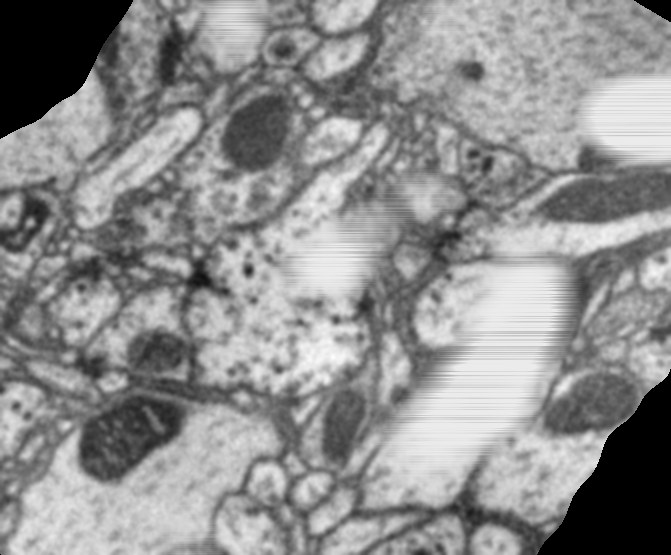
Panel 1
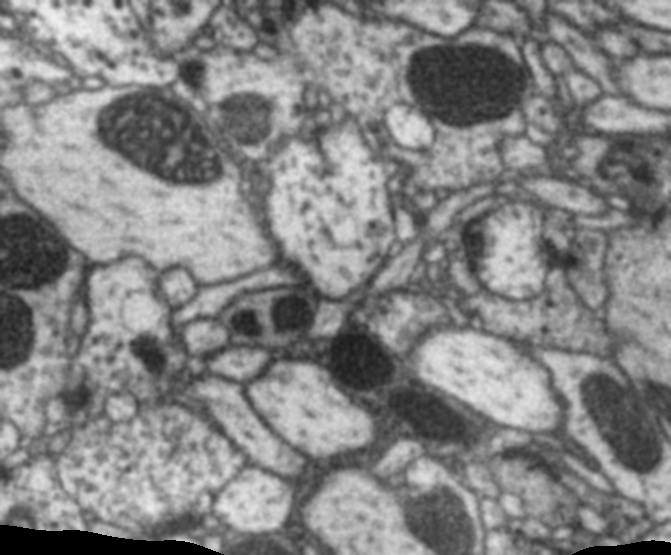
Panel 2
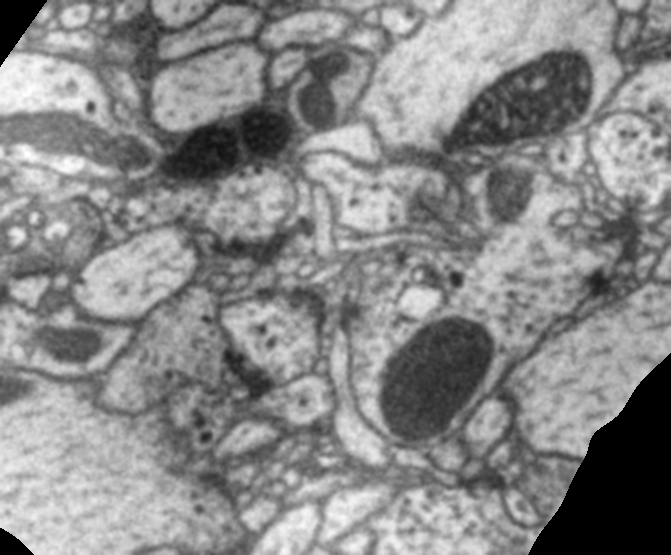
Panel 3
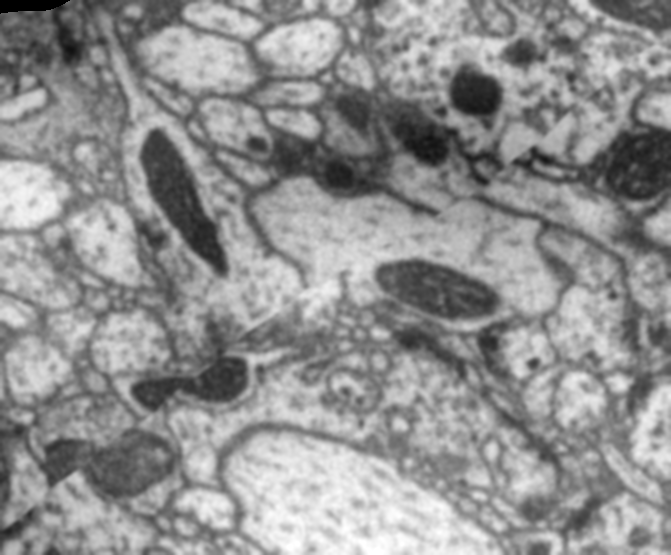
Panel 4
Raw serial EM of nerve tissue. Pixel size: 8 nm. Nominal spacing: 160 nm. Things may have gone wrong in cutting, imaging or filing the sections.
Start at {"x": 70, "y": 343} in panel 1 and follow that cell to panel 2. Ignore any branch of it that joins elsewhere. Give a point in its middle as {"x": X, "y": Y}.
{"x": 229, "y": 29}

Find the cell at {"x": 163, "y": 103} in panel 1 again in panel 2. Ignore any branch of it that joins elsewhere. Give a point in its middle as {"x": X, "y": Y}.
{"x": 504, "y": 16}

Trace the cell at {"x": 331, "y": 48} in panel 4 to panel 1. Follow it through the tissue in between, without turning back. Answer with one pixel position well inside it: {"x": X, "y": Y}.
{"x": 497, "y": 554}

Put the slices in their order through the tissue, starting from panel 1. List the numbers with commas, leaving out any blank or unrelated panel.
1, 2, 3, 4

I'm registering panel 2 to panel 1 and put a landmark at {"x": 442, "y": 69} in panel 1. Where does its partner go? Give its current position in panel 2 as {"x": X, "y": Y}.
{"x": 616, "y": 200}

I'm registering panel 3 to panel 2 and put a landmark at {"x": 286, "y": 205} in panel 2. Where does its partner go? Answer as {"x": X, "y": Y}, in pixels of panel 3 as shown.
{"x": 425, "y": 159}

